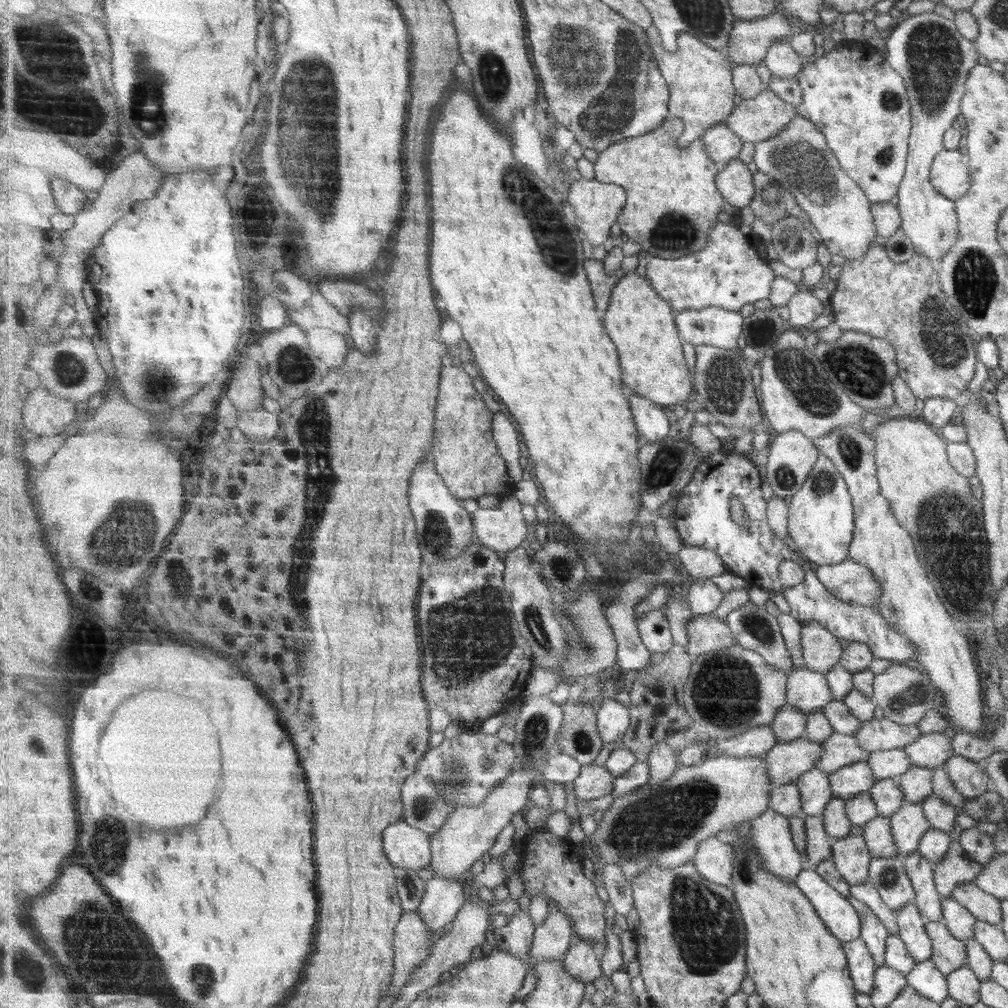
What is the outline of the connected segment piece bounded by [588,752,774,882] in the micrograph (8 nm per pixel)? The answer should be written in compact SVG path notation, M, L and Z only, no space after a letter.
M710 754L698 766L684 766L680 763L674 775L665 783L639 787L634 793L614 796L609 809L604 811L596 831L588 838L603 858L604 864L619 864L625 878L632 882L643 872L653 868L679 868L694 861L698 855L699 844L703 840L719 835L719 832L737 830L741 825L751 822L770 808L772 784L768 775L766 757L730 757L727 754Z

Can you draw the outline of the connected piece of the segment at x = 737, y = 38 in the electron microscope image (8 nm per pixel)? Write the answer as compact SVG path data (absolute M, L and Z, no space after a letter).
M772 13L754 20L735 20L730 38L730 56L733 64L756 66L766 59L769 48L778 40L793 35L786 14Z

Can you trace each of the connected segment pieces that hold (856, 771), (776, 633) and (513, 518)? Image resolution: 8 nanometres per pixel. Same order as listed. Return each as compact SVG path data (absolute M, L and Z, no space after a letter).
M866 761L847 764L828 774L829 788L833 797L845 801L859 792L868 792L875 778Z
M746 602L726 616L726 623L730 625L737 644L745 649L757 652L765 662L777 670L785 671L788 675L794 671L795 663L782 636L782 628L778 623L778 617L767 612L764 606Z
M507 496L494 508L473 512L476 541L505 553L526 545L532 531L523 514L523 505L516 497Z

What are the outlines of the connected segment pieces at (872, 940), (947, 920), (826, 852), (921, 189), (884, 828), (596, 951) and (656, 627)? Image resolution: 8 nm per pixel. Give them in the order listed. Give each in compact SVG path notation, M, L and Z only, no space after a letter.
M849 897L847 899L853 906L855 913L858 914L860 922L860 935L861 939L867 950L870 952L876 967L881 967L884 964L884 946L886 938L888 937L888 932L883 926L883 923L875 918L871 913L871 910L855 900L855 898Z
M943 897L939 902L944 925L957 940L964 941L973 936L976 921L963 906L959 906L951 897Z
M805 816L805 856L809 864L821 863L830 860L833 855L830 850L831 840L826 836L825 826L822 824L822 816Z
M923 12L915 16L902 16L894 22L885 38L885 60L901 76L906 99L910 108L910 133L908 152L902 179L897 187L897 210L900 214L900 227L911 241L914 252L929 259L937 270L940 258L955 244L958 237L954 202L940 195L929 182L929 171L933 158L943 149L943 133L959 118L960 100L963 96L965 79L969 70L977 64L978 52L972 41L963 38L952 20L937 16L934 12Z
M877 815L869 819L863 826L863 842L870 857L888 858L899 856L895 852L891 834L888 830L888 819Z
M577 938L563 960L567 973L585 984L603 978L601 951L602 947L596 942Z
M650 610L638 618L638 627L645 646L655 654L671 652L675 642L669 619L662 610Z

